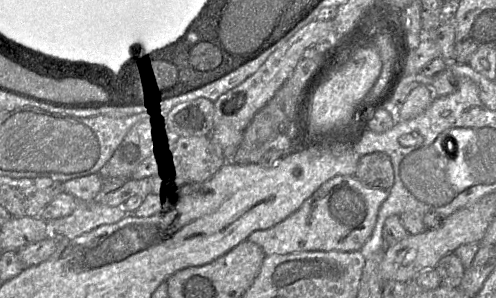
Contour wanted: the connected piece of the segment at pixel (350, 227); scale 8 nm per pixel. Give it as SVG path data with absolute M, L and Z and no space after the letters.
M337 175L323 183L290 216L270 228L254 231L249 235L248 240L259 245L266 256L301 251L360 251L370 238L377 221L379 208L388 196L389 190L369 187L354 175Z

